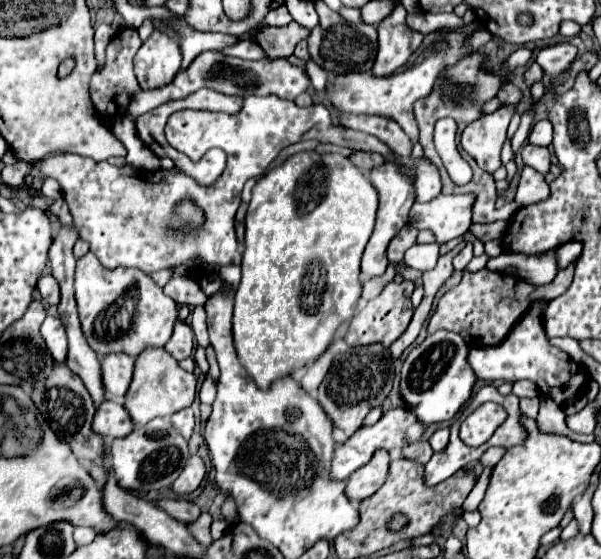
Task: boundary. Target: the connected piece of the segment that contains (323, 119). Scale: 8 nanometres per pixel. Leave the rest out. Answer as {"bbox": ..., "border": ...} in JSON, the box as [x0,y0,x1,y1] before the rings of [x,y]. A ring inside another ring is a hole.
{"bbox":[36,95,414,273],"border":[[[274,95],[246,97],[244,107],[236,115],[214,111],[178,111],[168,119],[166,139],[178,151],[188,155],[204,155],[210,147],[222,147],[228,155],[228,167],[208,187],[196,185],[192,177],[188,177],[186,173],[178,173],[178,169],[142,171],[130,165],[114,167],[106,161],[94,163],[88,157],[72,153],[52,155],[44,161],[38,161],[36,167],[44,177],[52,177],[60,183],[64,199],[74,217],[74,225],[80,229],[80,239],[90,243],[90,251],[106,269],[136,267],[144,273],[154,273],[182,263],[202,269],[198,259],[220,265],[238,265],[242,257],[234,233],[234,215],[240,205],[244,183],[252,177],[262,175],[284,147],[296,143],[298,135],[302,141],[314,125],[318,125],[320,141],[380,153],[386,161],[394,163],[410,181],[414,181],[412,167],[398,161],[388,145],[384,145],[374,135],[332,125],[330,113],[322,103],[298,107],[294,101]],[[178,201],[194,201],[194,205],[202,209],[202,227],[170,229],[170,219]]]}

